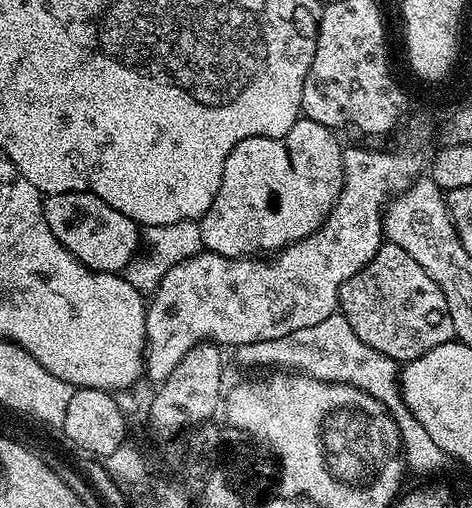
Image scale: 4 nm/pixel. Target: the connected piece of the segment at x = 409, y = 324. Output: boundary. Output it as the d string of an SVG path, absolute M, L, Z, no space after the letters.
M381 243L374 258L370 258L370 262L366 262L354 278L340 287L338 312L346 318L346 322L350 322L354 334L358 334L366 346L374 346L378 354L386 354L397 362L422 358L422 354L434 350L434 346L456 339L454 318L450 318L450 310L438 282L434 282L434 278L430 278L430 274L426 274L426 270L422 270L422 266L418 266L418 262L414 262L414 258L410 258L410 254L406 254L406 250L397 244Z

